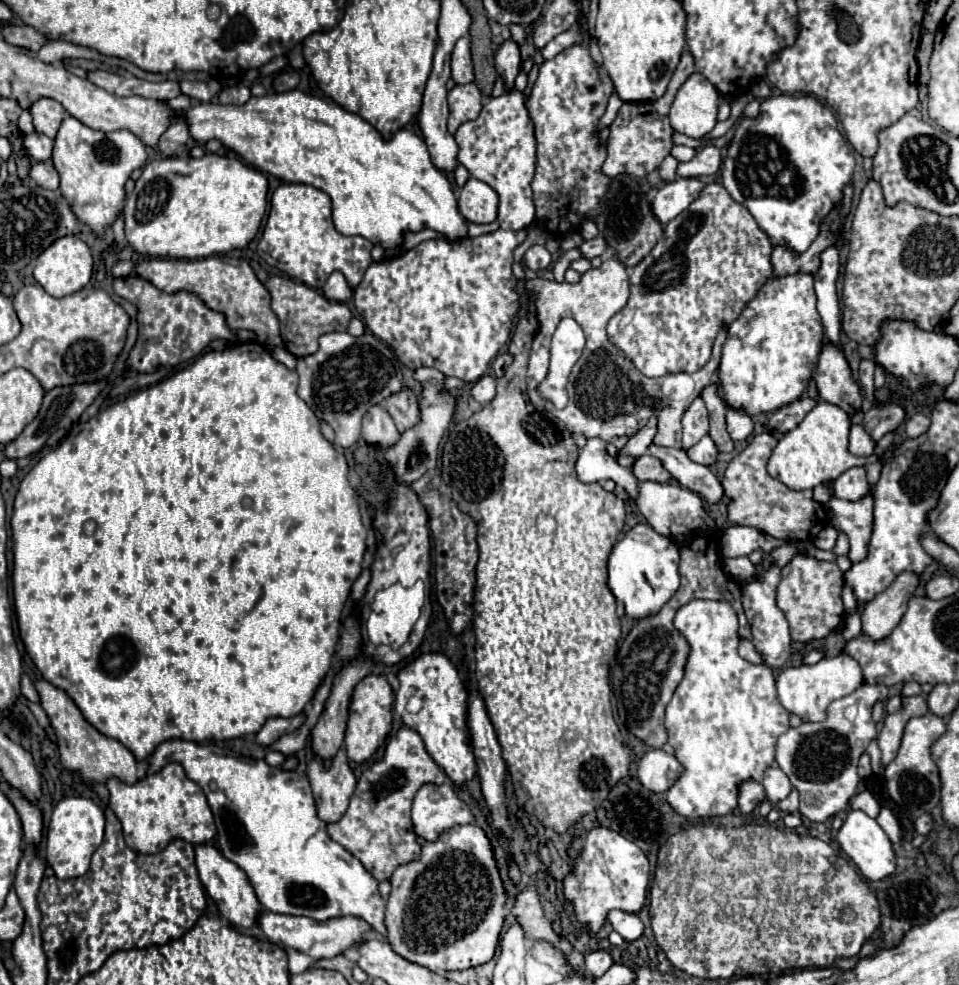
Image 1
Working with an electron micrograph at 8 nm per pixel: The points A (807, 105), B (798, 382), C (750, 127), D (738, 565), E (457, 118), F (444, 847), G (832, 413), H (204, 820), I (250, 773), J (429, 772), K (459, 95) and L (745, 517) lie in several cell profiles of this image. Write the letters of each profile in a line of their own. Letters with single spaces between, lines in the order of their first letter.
A C
B
D
E K
F
G
H
I
J
L

